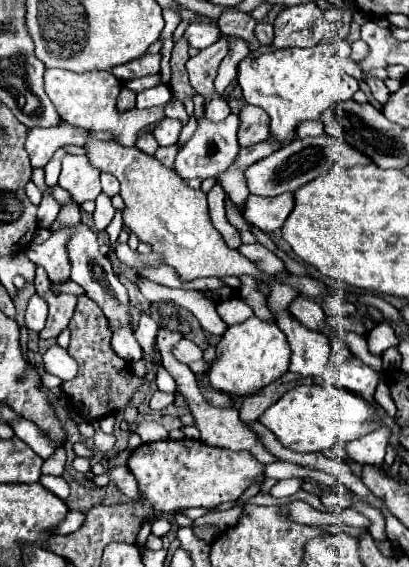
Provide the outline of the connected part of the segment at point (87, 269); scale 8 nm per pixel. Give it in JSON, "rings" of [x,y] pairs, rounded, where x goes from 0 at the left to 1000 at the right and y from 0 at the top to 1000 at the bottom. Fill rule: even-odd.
{"rings":[[[186,395],[176,399],[176,413],[171,420],[161,423],[161,444],[166,444],[166,459],[171,459],[171,469],[176,469],[176,483],[171,490],[181,497],[191,497],[210,515],[215,522],[244,536],[244,543],[254,547],[259,561],[264,561],[264,571],[274,582],[284,582],[289,575],[318,575],[318,554],[313,554],[313,515],[303,508],[303,501],[284,490],[274,469],[269,469],[269,459],[244,448],[240,441],[240,416],[235,409],[225,409],[210,395]]]}

